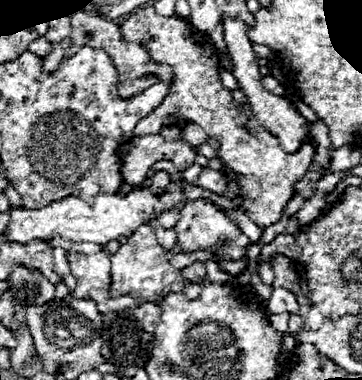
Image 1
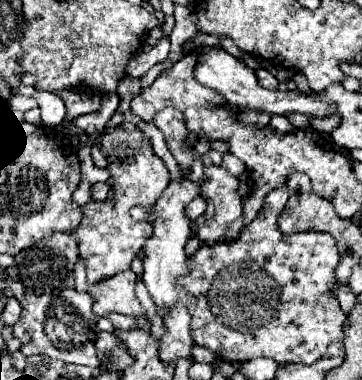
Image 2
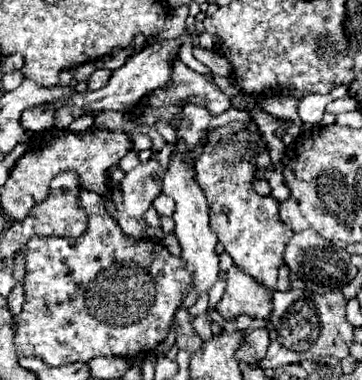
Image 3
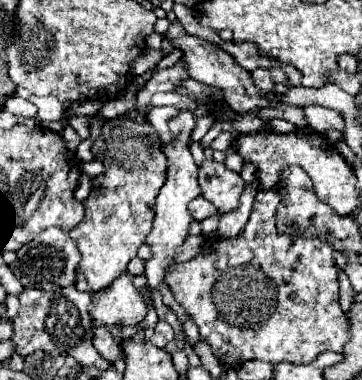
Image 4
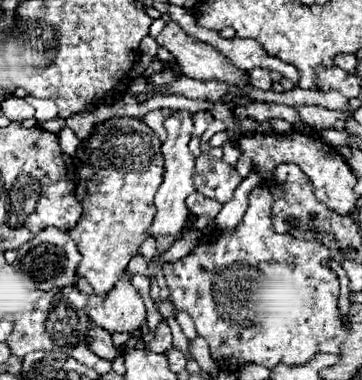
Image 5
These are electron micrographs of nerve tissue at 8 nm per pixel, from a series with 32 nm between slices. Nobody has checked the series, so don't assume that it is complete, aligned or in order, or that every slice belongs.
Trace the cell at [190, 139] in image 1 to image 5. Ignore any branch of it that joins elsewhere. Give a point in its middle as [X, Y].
[231, 154]

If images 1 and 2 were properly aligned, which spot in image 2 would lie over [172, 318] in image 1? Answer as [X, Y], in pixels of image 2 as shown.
[57, 221]

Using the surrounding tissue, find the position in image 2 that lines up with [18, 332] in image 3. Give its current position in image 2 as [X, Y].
[343, 329]

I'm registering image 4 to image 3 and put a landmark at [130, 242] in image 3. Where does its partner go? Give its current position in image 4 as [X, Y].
[235, 243]

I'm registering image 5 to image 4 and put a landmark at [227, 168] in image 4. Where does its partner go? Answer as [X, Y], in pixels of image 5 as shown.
[222, 164]

